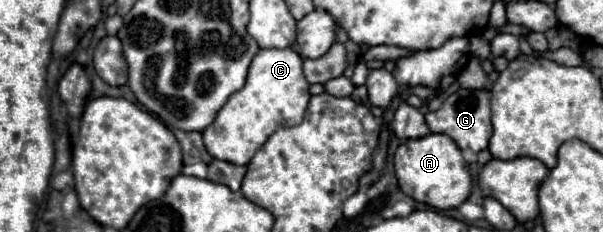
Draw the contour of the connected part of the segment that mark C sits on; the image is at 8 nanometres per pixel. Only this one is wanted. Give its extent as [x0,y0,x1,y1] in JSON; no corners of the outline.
[203,47,311,165]

